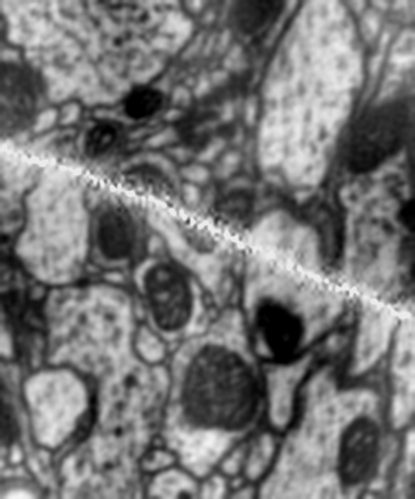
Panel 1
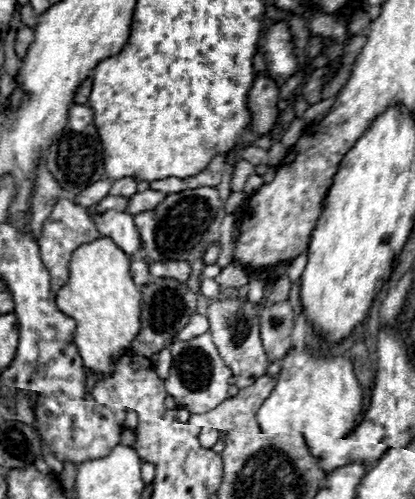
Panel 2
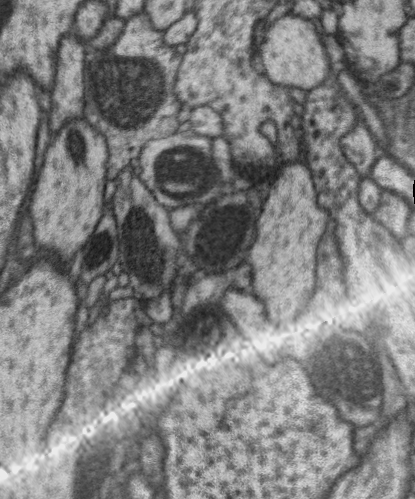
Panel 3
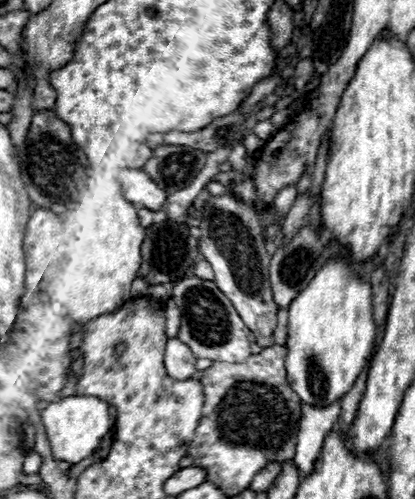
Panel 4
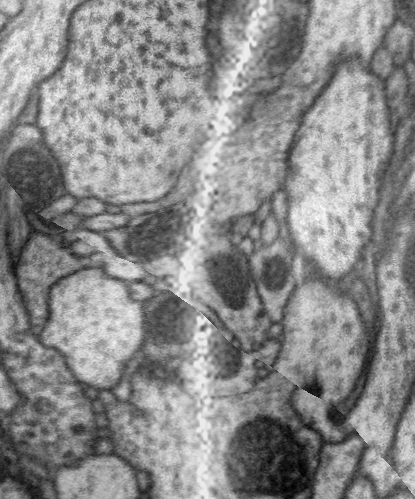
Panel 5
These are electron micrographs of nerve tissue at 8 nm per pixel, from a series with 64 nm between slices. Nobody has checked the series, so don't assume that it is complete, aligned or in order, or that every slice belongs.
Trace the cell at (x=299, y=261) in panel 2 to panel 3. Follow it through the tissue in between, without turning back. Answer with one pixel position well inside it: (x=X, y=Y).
(x=81, y=320)

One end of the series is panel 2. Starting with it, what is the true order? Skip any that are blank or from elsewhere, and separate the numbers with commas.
2, 5, 3, 4, 1

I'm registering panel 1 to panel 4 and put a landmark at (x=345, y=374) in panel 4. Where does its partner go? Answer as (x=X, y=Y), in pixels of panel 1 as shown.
(x=322, y=323)

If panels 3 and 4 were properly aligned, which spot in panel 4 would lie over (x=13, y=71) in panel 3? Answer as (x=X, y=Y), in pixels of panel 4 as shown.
(x=356, y=469)

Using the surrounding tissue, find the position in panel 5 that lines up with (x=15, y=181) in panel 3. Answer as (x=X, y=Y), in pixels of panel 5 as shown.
(x=386, y=356)

